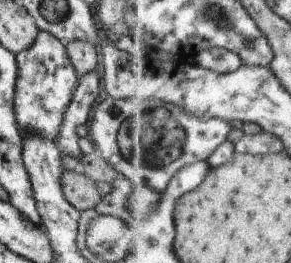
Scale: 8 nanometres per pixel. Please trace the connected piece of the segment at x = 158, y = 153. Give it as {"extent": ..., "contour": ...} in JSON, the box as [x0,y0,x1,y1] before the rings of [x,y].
{"extent":[89,96,230,230],"contour":[[[105,96],[99,101],[98,107],[94,109],[92,123],[90,123],[89,138],[93,140],[96,152],[103,157],[109,164],[117,169],[118,174],[132,177],[132,189],[127,197],[127,209],[132,217],[136,217],[136,226],[140,220],[140,230],[142,230],[142,217],[144,217],[144,230],[146,220],[150,220],[151,228],[160,217],[160,203],[169,188],[170,182],[175,175],[186,166],[194,165],[198,162],[207,161],[216,153],[216,150],[230,137],[230,122],[218,118],[203,120],[195,115],[189,114],[184,108],[162,105],[162,117],[160,108],[153,108],[145,101],[119,100]]]}

